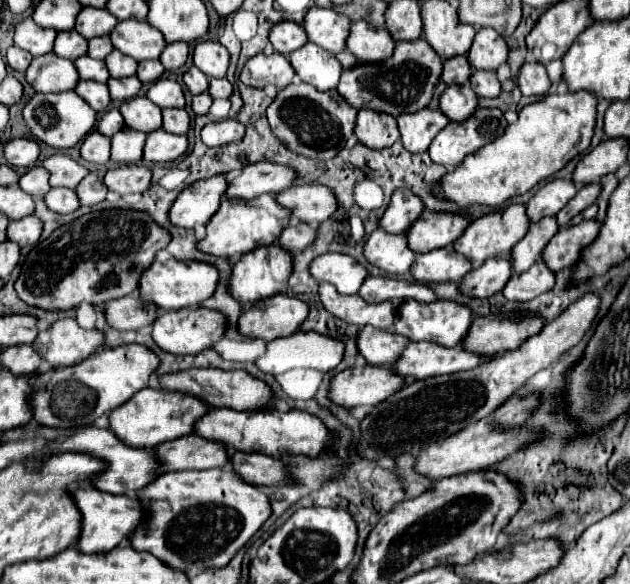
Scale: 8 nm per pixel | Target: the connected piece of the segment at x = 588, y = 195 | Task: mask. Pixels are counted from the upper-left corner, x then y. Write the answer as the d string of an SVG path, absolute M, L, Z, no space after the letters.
M591 183L591 185L583 185L579 187L577 195L557 213L557 221L559 221L559 227L565 227L569 223L571 217L575 217L577 213L581 213L585 207L593 205L597 201L597 197L601 195L601 183Z

